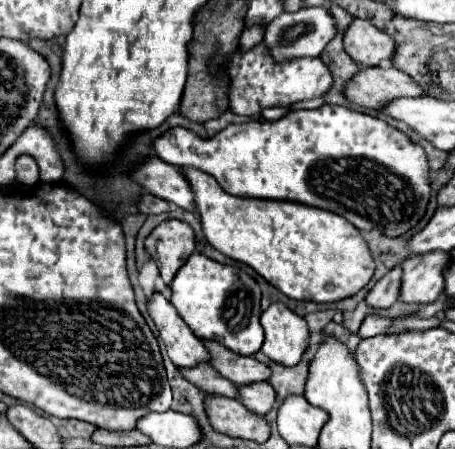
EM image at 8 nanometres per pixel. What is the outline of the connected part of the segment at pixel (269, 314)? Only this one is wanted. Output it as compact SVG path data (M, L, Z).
M273 302L261 314L261 326L265 330L261 352L273 362L295 366L309 346L307 322L291 312L283 302Z

